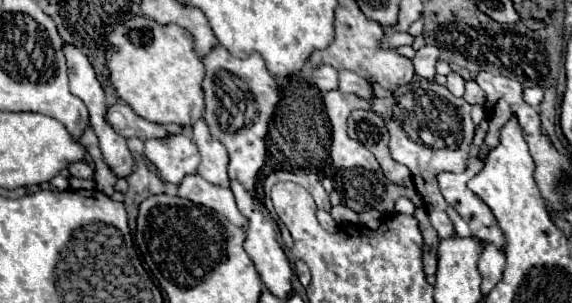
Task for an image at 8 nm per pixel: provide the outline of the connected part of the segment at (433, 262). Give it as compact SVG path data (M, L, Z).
M423 207L415 209L415 219L419 221L419 229L423 235L423 269L425 275L435 275L437 271L437 261L439 261L439 237L433 231L429 219L427 219L427 211Z

